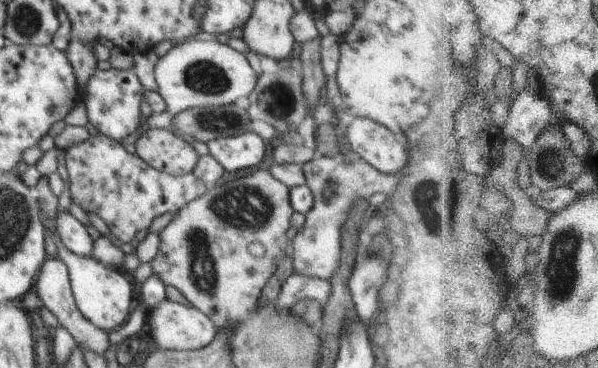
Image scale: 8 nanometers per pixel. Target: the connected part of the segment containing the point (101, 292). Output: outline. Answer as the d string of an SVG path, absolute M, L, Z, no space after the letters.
M43 214L42 220L44 226L51 228L53 232L57 258L67 265L72 293L79 312L99 330L110 333L121 328L126 323L125 320L131 310L131 286L125 276L121 275L116 268L110 268L92 256L82 257L72 253L68 248L65 248L63 241L58 237L56 220L46 221Z

